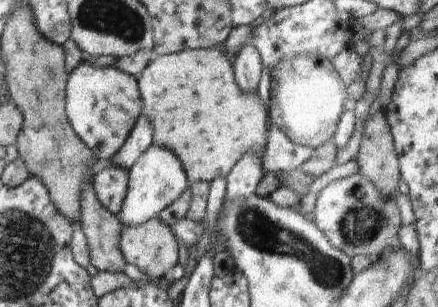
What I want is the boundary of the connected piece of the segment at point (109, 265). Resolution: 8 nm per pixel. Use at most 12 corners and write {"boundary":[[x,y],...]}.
{"boundary":[[92,182],[81,187],[80,226],[91,264],[122,273],[123,226],[100,205]]}

